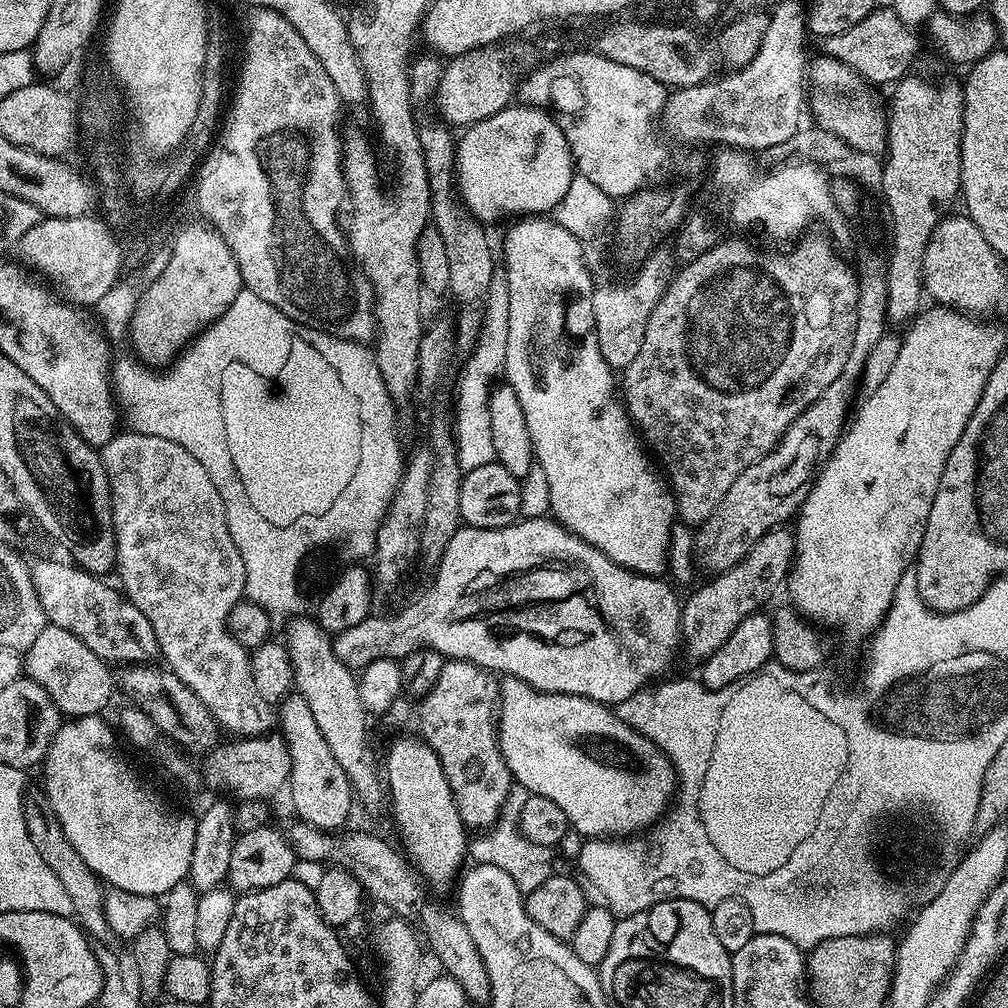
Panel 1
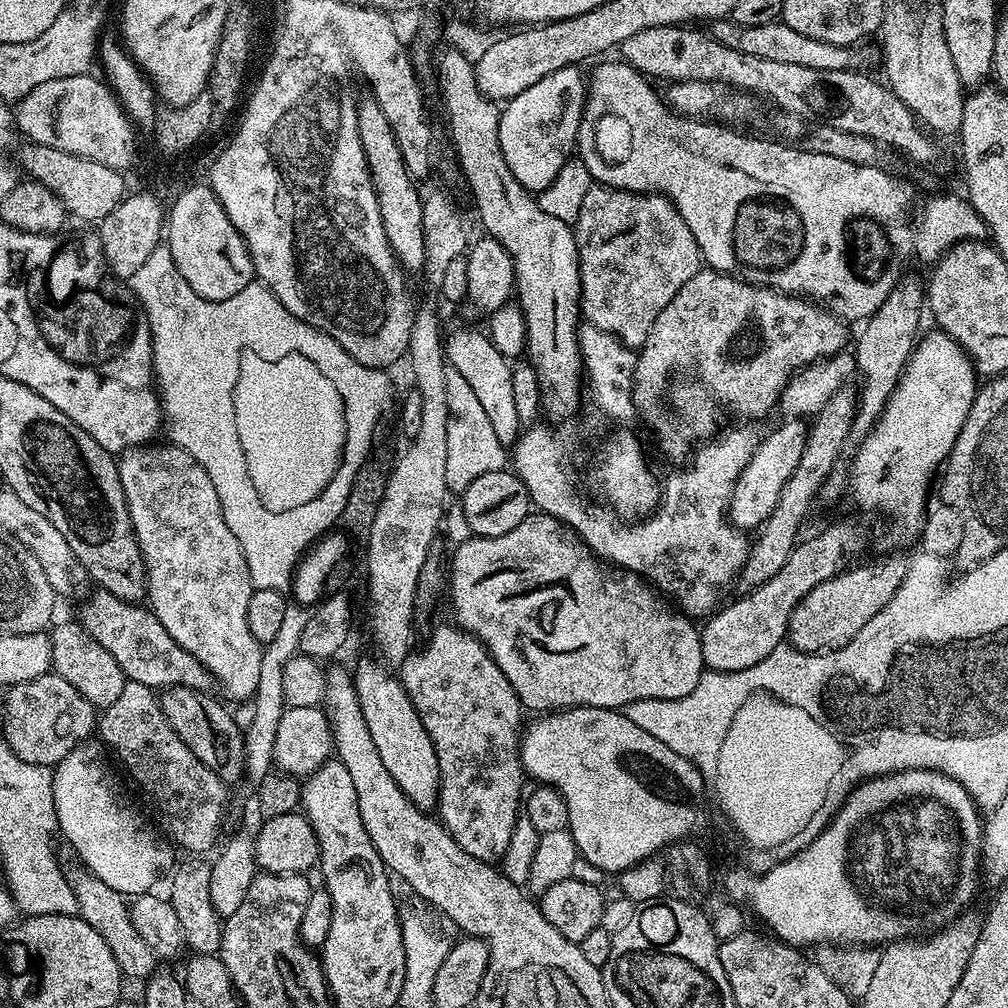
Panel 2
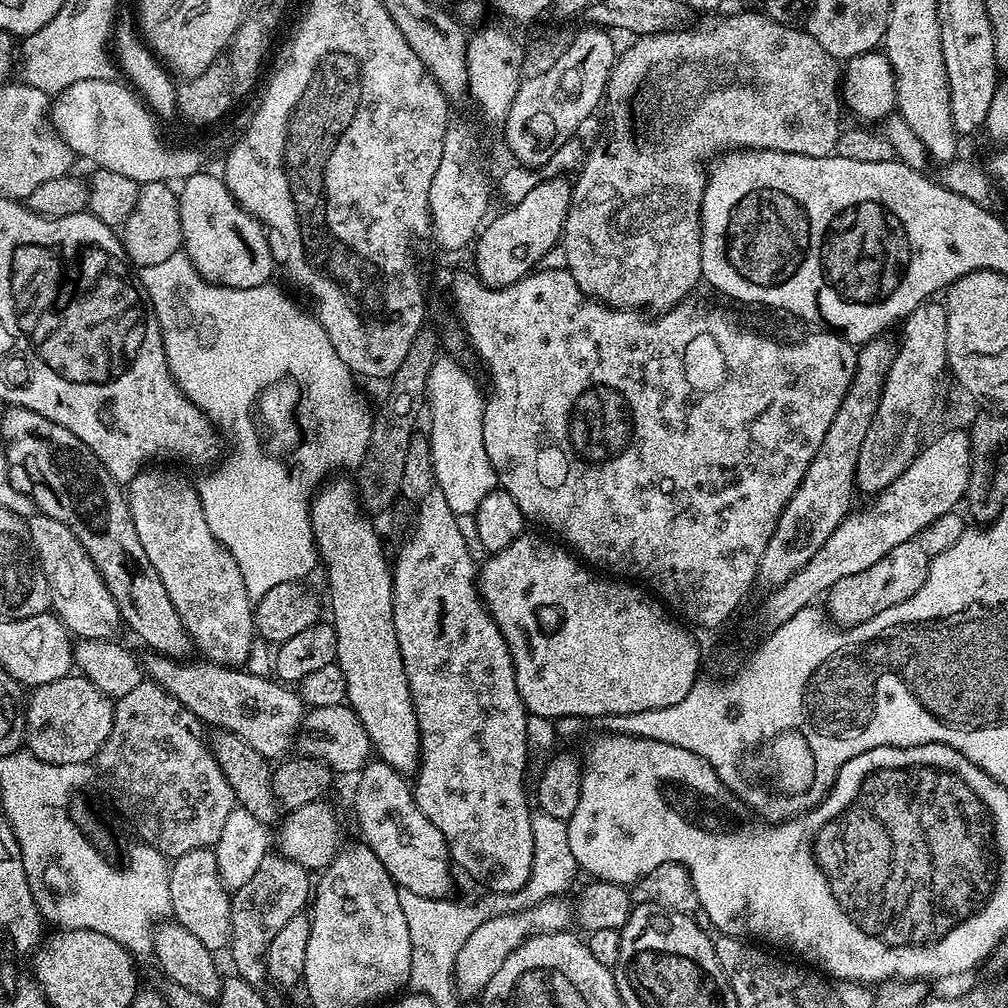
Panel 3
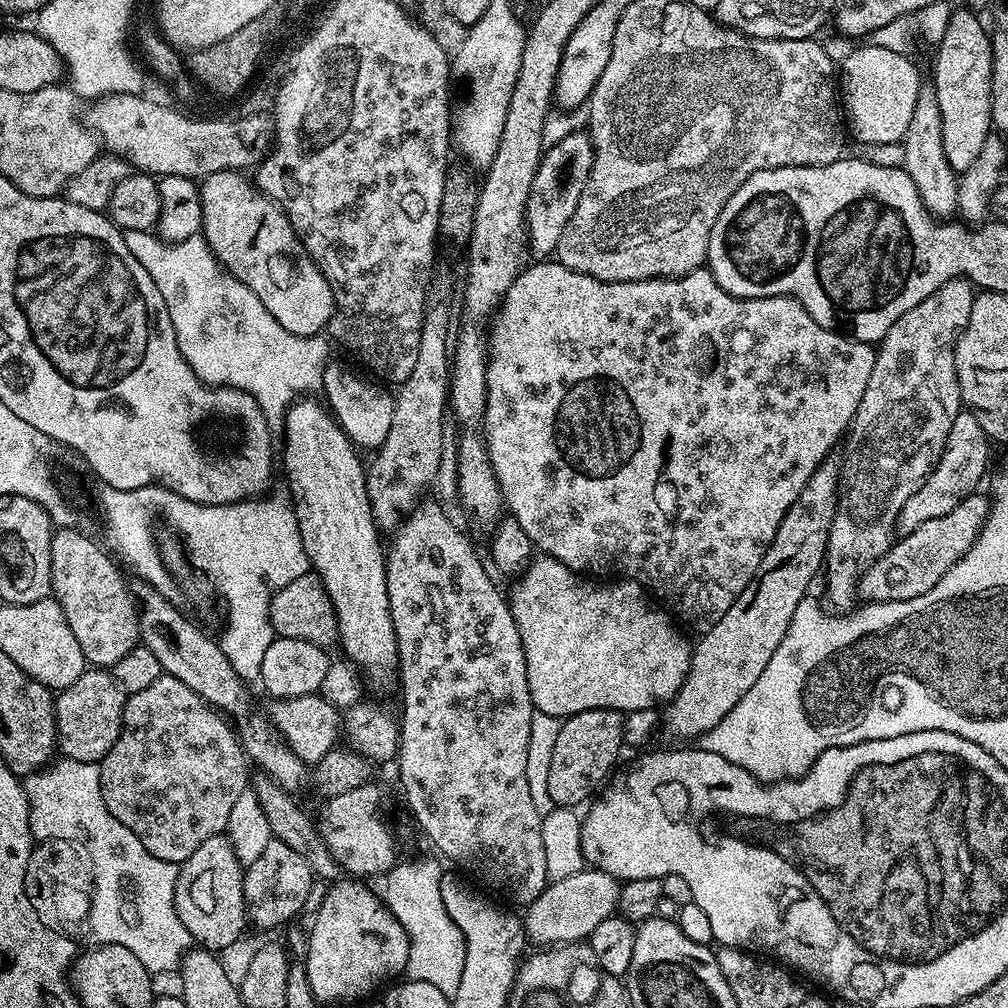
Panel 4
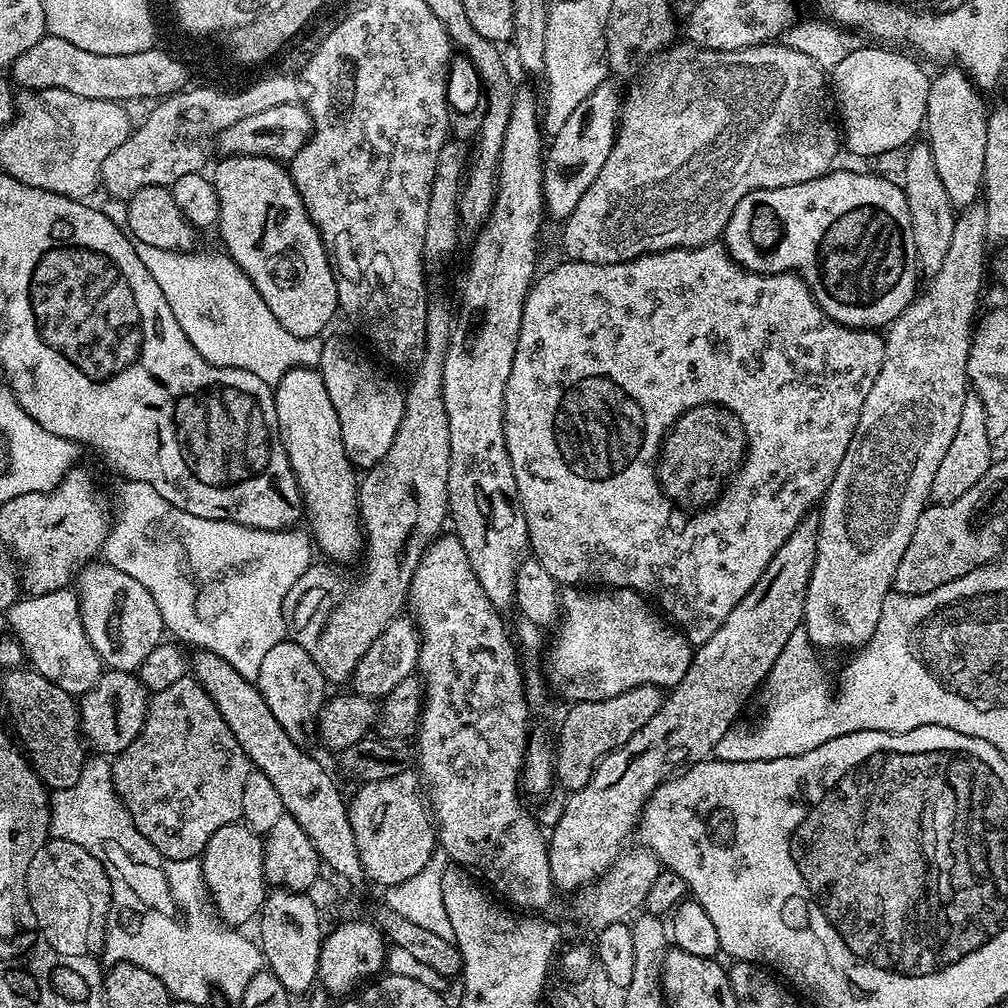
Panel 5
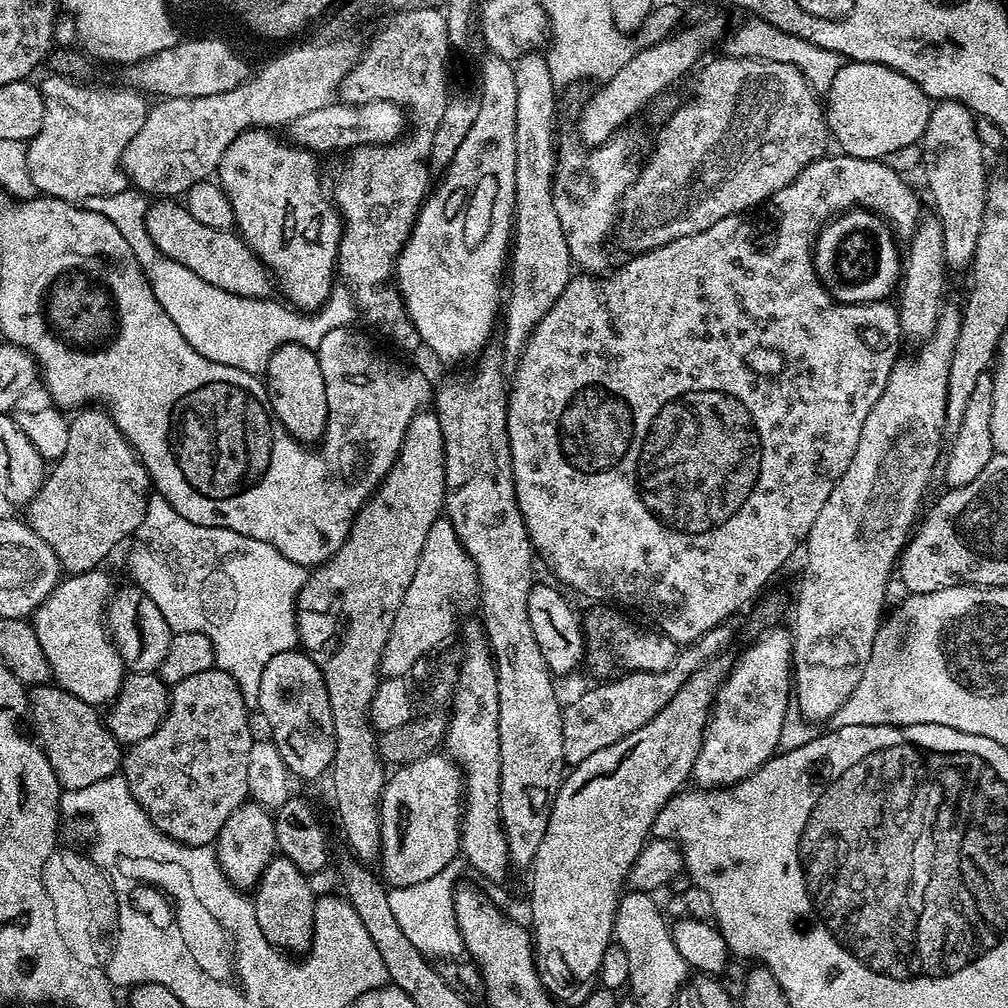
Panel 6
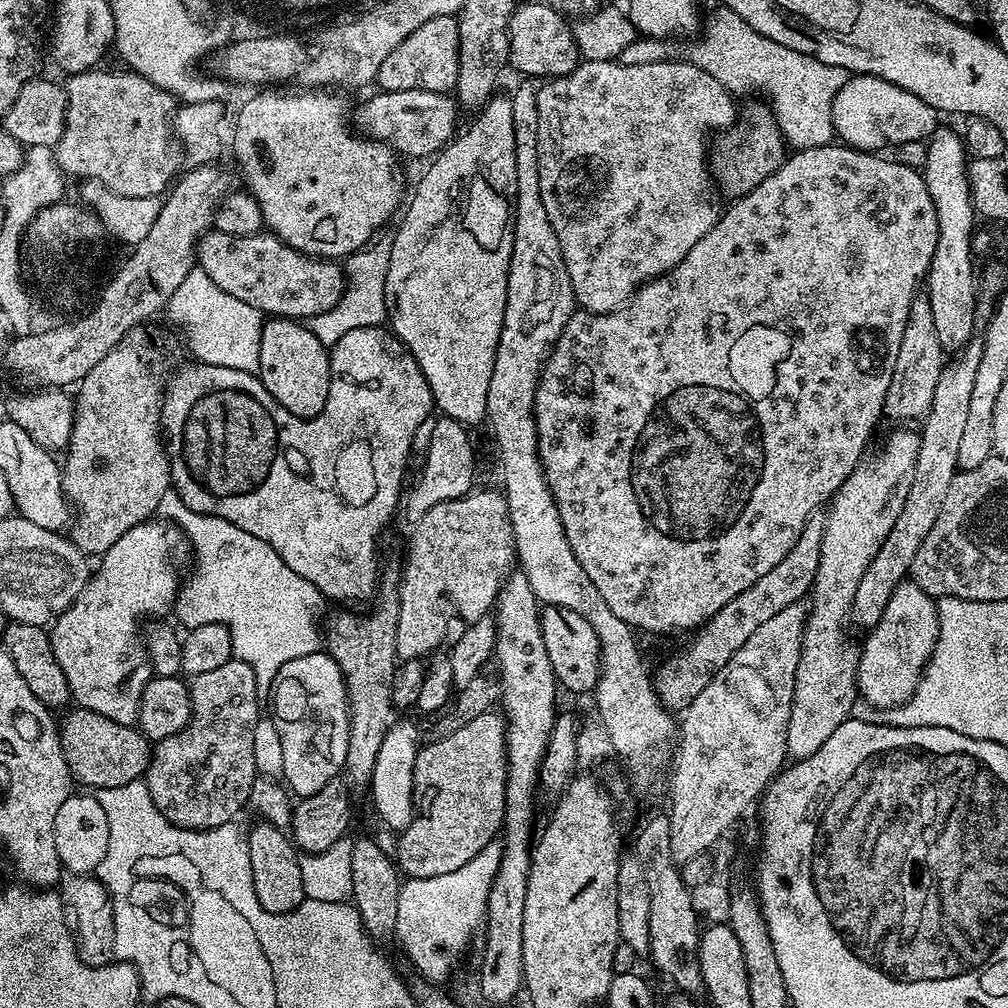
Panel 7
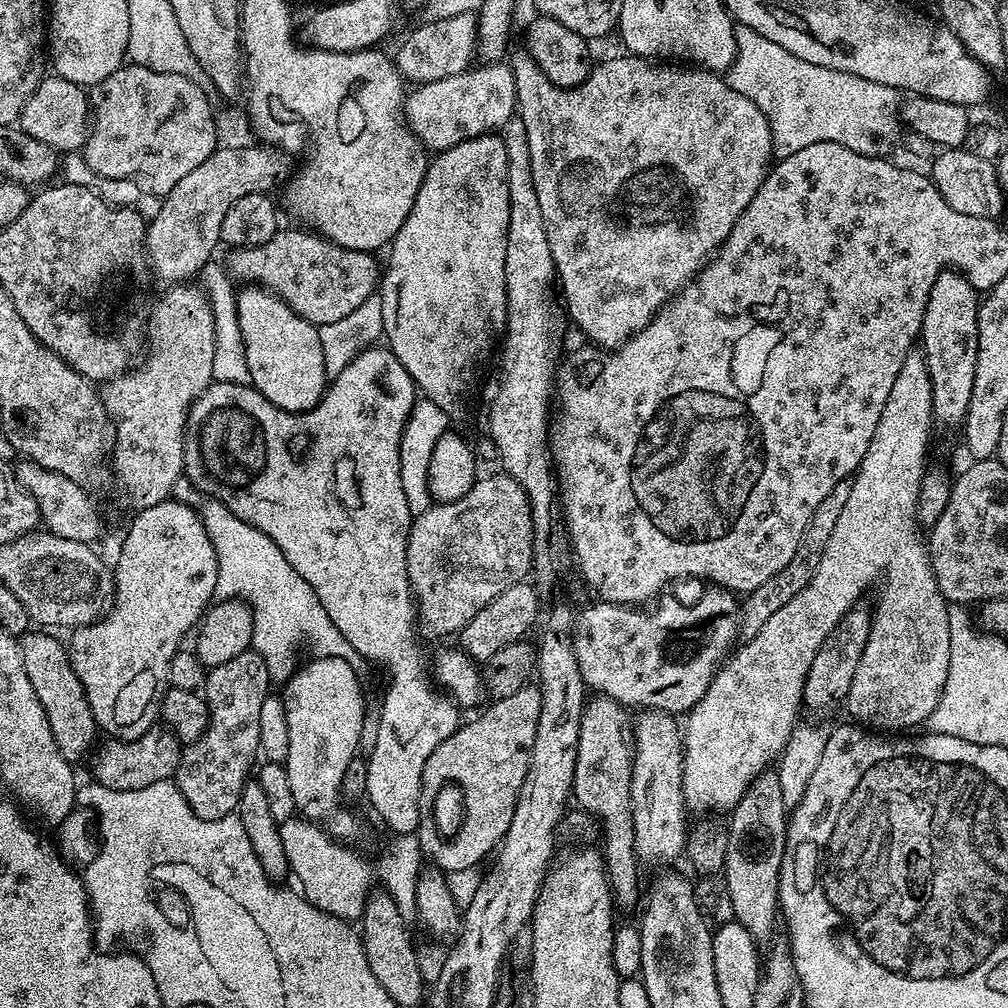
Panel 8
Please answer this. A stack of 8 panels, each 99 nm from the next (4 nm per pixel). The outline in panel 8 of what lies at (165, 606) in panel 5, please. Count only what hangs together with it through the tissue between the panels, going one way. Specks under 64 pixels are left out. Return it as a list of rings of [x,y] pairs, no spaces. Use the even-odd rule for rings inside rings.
[[[181,478],[172,487],[171,499],[196,509],[196,513],[202,518],[202,526],[206,526],[206,534],[210,534],[210,542],[214,542],[214,550],[218,558],[216,596],[222,600],[243,600],[252,609],[254,634],[251,651],[264,659],[269,677],[276,678],[280,675],[283,677],[293,667],[292,659],[303,644],[316,648],[314,650],[316,656],[341,656],[343,660],[350,662],[350,666],[358,674],[363,673],[363,668],[366,667],[365,661],[354,650],[354,646],[350,646],[350,642],[342,638],[342,630],[338,630],[338,626],[330,622],[330,614],[326,614],[322,602],[318,602],[318,594],[314,594],[310,582],[306,582],[306,578],[302,578],[302,574],[298,574],[298,570],[294,570],[294,566],[286,562],[286,554],[282,554],[282,550],[278,550],[276,543],[266,538],[262,530],[242,522],[242,518],[234,515],[222,502],[197,492],[195,486],[188,483],[187,479]]]

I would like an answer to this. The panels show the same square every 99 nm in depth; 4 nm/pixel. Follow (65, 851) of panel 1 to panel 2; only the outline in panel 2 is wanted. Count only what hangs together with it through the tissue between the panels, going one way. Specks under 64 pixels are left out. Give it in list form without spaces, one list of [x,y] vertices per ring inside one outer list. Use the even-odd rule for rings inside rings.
[[[79,871],[71,873],[70,876],[77,913],[87,924],[94,926],[98,934],[102,934],[106,946],[110,946],[110,954],[114,954],[114,962],[118,962],[121,973],[127,979],[129,976],[137,982],[147,980],[158,967],[158,957],[150,946],[146,946],[142,934],[134,930],[129,901],[118,890],[106,886],[106,882],[102,882],[102,878],[98,878],[94,873]]]

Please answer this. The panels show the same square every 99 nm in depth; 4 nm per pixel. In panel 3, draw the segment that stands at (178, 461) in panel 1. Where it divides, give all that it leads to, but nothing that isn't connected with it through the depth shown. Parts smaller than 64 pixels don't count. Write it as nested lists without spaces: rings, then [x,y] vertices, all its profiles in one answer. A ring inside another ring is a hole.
[[[149,466],[127,481],[126,499],[134,518],[134,530],[138,530],[138,538],[146,549],[146,558],[150,558],[154,570],[158,570],[158,578],[162,578],[162,586],[166,586],[166,594],[170,594],[170,602],[174,602],[174,610],[178,610],[178,618],[182,618],[182,626],[190,634],[199,655],[213,664],[240,668],[247,665],[244,663],[252,652],[252,640],[257,639],[252,621],[254,601],[248,595],[246,582],[242,582],[242,570],[238,570],[238,562],[230,550],[226,550],[218,538],[214,538],[210,526],[206,526],[199,491],[194,484],[192,488],[186,477],[167,472],[164,468],[167,467]]]

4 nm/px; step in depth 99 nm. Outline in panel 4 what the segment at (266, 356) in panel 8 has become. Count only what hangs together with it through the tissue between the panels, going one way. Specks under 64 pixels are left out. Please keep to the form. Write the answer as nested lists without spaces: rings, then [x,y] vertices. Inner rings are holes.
[[[300,398],[288,407],[282,421],[282,429],[284,428],[284,472],[288,475],[288,488],[290,493],[290,503],[296,509],[296,517],[298,518],[298,530],[302,534],[302,546],[306,550],[306,558],[309,565],[314,569],[315,575],[319,576],[320,581],[324,584],[326,594],[330,598],[330,602],[336,611],[336,630],[338,633],[339,647],[344,647],[343,655],[351,660],[353,664],[359,666],[361,671],[370,673],[370,680],[374,687],[380,692],[388,692],[397,687],[398,684],[398,665],[400,663],[400,655],[396,649],[396,635],[394,634],[394,622],[390,614],[390,598],[388,597],[388,562],[386,559],[386,544],[382,539],[382,533],[376,527],[376,519],[372,516],[372,507],[370,506],[370,498],[366,490],[366,482],[368,474],[366,471],[365,461],[360,461],[361,453],[354,447],[352,440],[340,429],[340,424],[336,421],[336,417],[323,403],[320,404],[316,398]]]

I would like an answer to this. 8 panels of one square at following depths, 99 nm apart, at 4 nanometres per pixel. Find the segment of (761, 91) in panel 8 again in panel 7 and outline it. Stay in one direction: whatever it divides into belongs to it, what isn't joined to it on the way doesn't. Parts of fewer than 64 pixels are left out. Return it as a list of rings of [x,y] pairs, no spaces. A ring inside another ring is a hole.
[[[713,8],[709,16],[707,13],[703,17],[698,35],[685,43],[689,44],[682,52],[683,59],[718,78],[733,94],[741,92],[748,96],[757,92],[765,96],[760,98],[766,101],[789,149],[817,148],[833,143],[832,103],[844,85],[844,68],[818,62],[818,58],[798,54],[798,50],[790,50],[790,46],[781,46],[774,38],[758,34],[758,30],[754,30],[750,22],[742,22],[734,10]]]

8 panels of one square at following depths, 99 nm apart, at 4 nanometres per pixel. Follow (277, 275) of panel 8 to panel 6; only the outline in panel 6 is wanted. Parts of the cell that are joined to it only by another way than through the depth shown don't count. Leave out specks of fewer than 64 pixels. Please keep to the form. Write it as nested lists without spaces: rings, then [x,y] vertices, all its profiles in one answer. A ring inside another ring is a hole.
[[[160,198],[149,203],[148,211],[144,214],[144,231],[160,255],[186,266],[186,270],[194,270],[202,282],[210,282],[212,286],[255,300],[273,295],[272,273],[240,235],[226,228],[205,226],[188,212],[183,203],[175,199]]]

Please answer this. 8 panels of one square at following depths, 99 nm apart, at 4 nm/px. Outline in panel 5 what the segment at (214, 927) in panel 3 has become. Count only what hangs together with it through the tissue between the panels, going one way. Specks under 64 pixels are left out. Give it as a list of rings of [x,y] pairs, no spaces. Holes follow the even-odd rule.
[[[243,822],[222,826],[222,830],[216,831],[210,842],[206,842],[199,861],[204,887],[221,921],[229,926],[244,926],[240,924],[247,920],[255,921],[266,897],[264,842],[261,833]]]

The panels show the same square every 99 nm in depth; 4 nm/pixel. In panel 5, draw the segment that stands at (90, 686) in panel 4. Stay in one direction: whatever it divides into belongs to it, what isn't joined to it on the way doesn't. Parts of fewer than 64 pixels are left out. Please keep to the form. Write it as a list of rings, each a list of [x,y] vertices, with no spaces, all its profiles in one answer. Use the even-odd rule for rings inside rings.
[[[101,671],[96,685],[78,700],[80,731],[85,741],[100,751],[97,753],[114,758],[122,750],[126,750],[126,746],[130,746],[130,742],[134,742],[134,738],[138,738],[138,734],[144,729],[149,699],[150,693],[136,672]]]

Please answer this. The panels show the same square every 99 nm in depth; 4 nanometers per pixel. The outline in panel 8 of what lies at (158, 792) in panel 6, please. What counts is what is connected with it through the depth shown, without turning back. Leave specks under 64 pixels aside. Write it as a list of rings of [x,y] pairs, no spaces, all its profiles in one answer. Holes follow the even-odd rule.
[[[251,650],[238,654],[238,658],[230,658],[230,662],[222,662],[222,666],[207,669],[202,695],[208,704],[208,728],[194,743],[181,751],[180,765],[176,767],[174,777],[174,783],[182,798],[186,798],[189,806],[206,820],[230,816],[237,811],[243,788],[253,775],[260,752],[258,717],[262,715],[262,702],[270,694],[268,683],[270,677],[266,662]]]

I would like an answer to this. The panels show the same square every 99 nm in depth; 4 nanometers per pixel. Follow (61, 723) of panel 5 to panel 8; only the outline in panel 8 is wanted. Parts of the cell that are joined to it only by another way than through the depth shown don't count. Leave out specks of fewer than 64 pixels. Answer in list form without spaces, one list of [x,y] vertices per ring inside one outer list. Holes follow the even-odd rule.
[[[149,726],[146,734],[137,740],[108,738],[105,741],[104,745],[101,743],[95,749],[91,757],[92,772],[96,775],[93,776],[95,783],[110,790],[142,790],[142,786],[150,786],[154,782],[172,780],[176,775],[176,767],[180,765],[182,741],[167,726]]]

